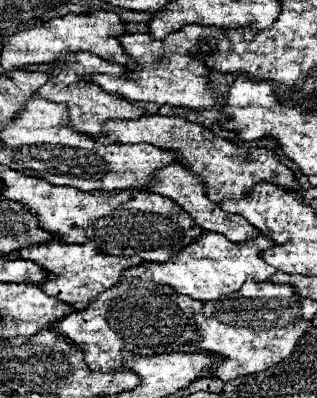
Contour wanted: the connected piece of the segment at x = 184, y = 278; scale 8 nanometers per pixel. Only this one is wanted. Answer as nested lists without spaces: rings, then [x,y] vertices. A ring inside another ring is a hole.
[[[206,232],[200,240],[178,252],[174,258],[162,264],[152,264],[152,262],[142,262],[136,268],[128,272],[128,276],[138,276],[140,266],[148,266],[152,272],[152,280],[156,284],[168,284],[172,286],[178,294],[186,294],[194,300],[210,302],[218,300],[222,296],[230,296],[242,288],[246,280],[254,282],[266,282],[276,274],[276,268],[268,266],[262,260],[262,252],[270,248],[270,242],[266,236],[258,236],[256,240],[244,242],[244,244],[234,244],[226,236],[216,234],[216,232]]]

